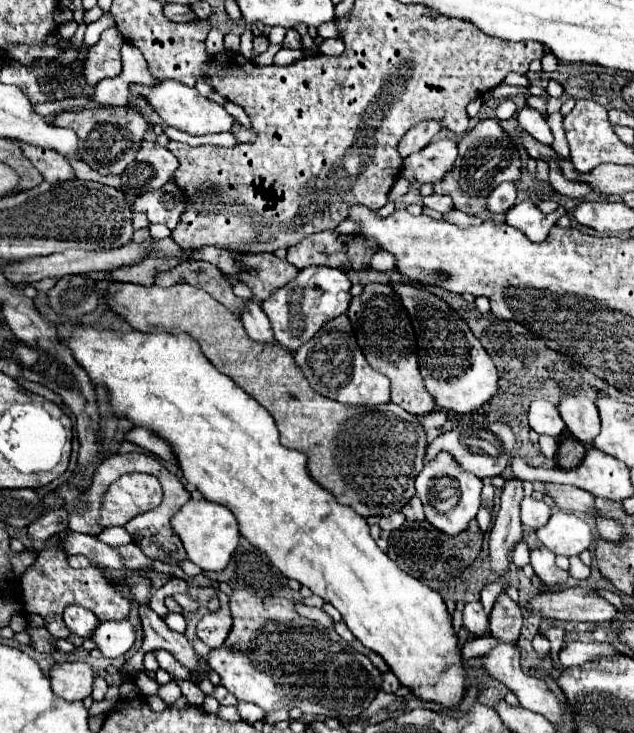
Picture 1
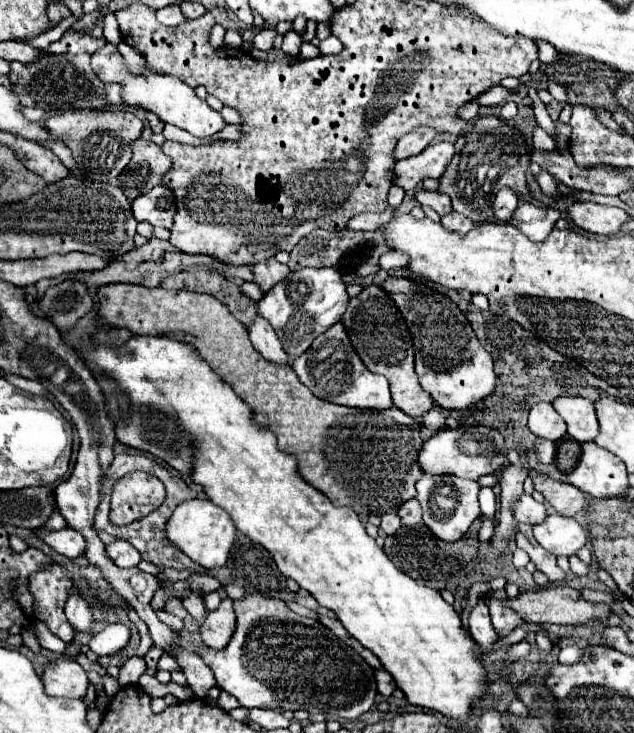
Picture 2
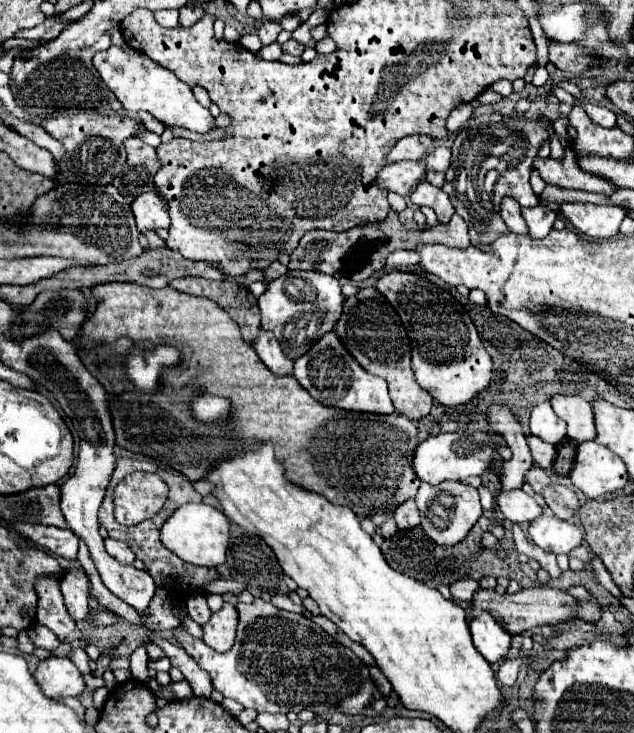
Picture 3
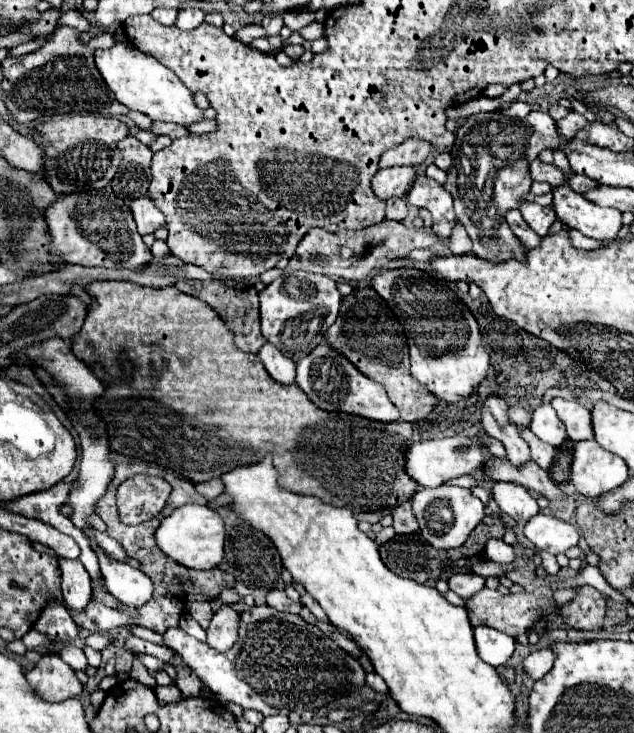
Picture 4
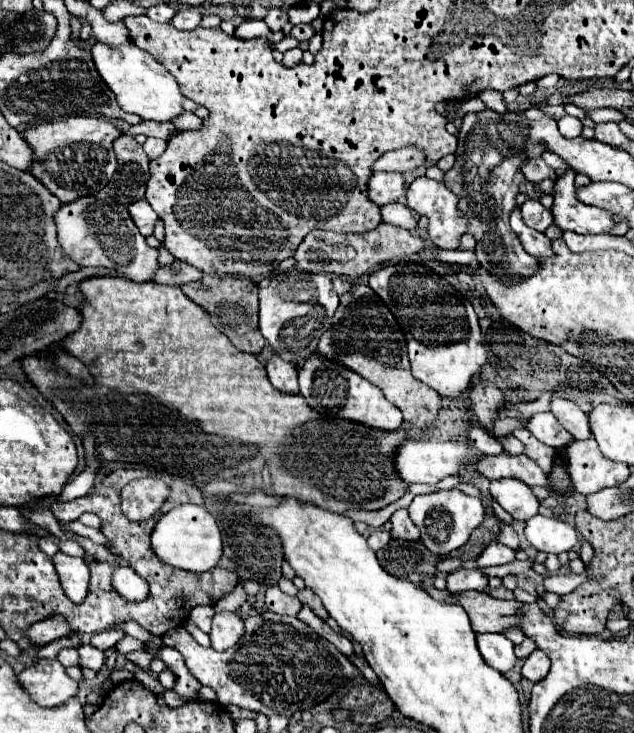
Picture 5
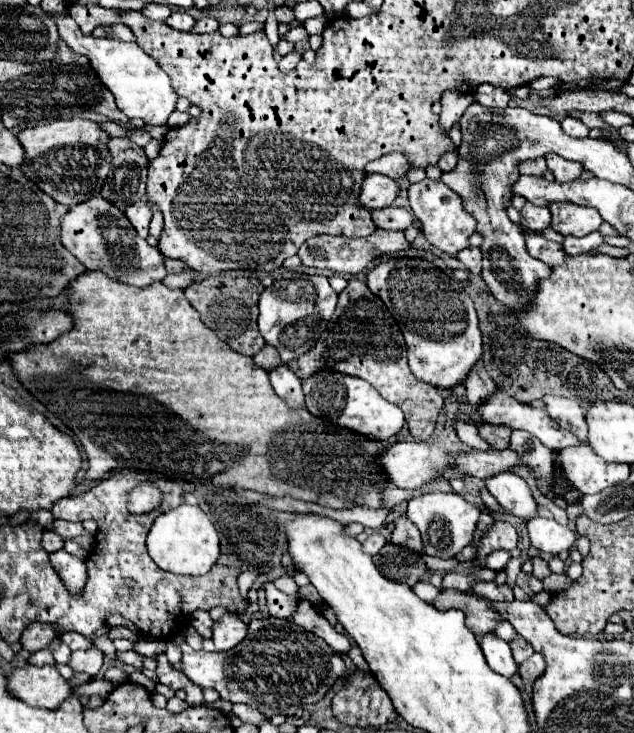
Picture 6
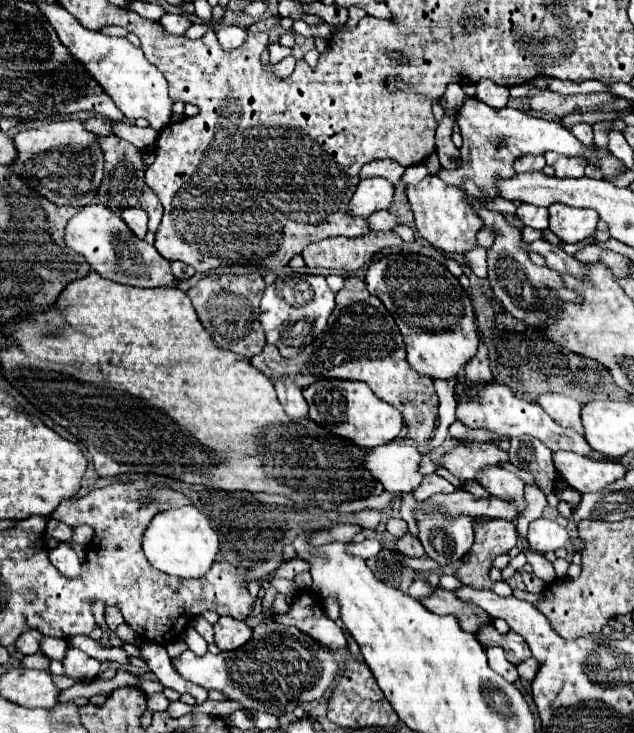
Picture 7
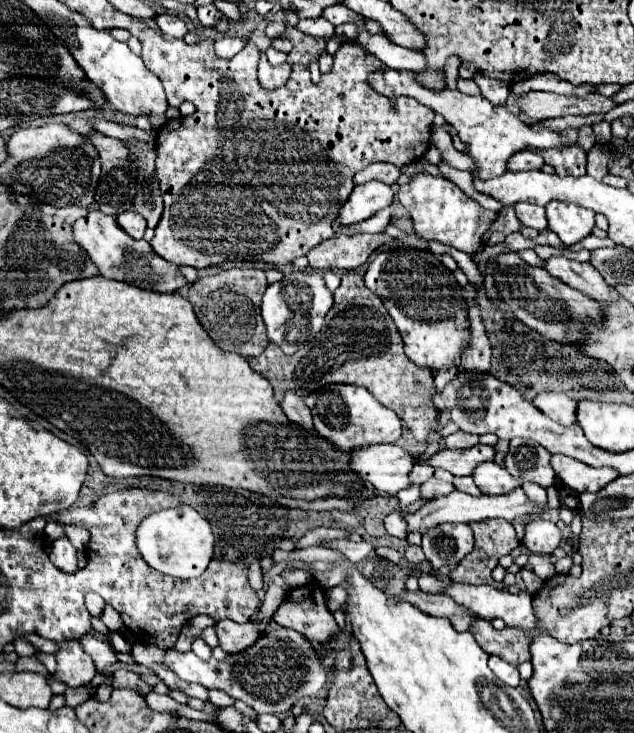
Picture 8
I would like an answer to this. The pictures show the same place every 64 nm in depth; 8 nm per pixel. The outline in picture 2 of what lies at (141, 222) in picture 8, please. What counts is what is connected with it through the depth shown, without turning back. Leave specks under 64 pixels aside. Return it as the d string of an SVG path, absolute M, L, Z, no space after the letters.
M158 186L152 192L138 196L132 202L132 212L138 222L146 220L152 226L172 228L176 216L176 198L172 190L168 190L166 186Z

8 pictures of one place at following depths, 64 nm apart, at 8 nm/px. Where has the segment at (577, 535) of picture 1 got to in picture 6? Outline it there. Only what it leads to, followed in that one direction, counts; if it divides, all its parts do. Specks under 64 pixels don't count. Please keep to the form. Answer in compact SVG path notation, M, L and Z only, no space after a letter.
M534 516L526 526L530 544L540 552L560 554L562 550L570 550L576 544L576 534L568 526L558 524L554 518Z

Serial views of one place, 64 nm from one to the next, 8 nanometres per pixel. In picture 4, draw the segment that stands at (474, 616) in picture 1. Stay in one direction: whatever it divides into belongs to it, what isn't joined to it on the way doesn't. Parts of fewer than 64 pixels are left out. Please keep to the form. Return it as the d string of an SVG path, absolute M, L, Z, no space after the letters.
M476 626L474 642L480 658L494 668L506 666L514 652L514 638L500 630L492 630L492 626Z

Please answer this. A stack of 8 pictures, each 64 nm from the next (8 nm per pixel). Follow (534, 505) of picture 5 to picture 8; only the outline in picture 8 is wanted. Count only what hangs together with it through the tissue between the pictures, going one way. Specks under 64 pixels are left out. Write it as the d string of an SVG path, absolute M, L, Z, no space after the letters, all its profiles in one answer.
M484 462L474 470L472 476L482 494L508 494L520 488L520 482L516 482L516 478L512 478L512 474L508 474L508 470L496 462Z

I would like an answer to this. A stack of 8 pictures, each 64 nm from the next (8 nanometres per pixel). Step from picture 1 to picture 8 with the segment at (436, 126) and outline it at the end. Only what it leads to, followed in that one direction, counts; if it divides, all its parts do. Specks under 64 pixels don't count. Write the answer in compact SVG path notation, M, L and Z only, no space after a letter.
M374 162L370 166L366 166L364 170L360 170L356 176L354 176L354 182L356 184L364 184L364 182L370 182L370 180L380 180L384 184L396 184L400 176L400 168L394 166L394 164L388 164L388 162Z

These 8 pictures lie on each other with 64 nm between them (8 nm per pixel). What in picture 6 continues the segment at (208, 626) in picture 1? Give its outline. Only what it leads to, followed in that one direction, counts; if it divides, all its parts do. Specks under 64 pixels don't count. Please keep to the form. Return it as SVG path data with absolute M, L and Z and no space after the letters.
M224 614L220 620L214 622L214 636L212 642L218 652L236 646L246 636L246 624L240 620L238 614Z

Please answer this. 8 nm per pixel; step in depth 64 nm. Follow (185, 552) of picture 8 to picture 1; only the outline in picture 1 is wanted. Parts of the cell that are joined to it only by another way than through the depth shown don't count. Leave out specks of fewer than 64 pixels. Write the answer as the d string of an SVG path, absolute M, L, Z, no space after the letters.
M204 498L188 500L180 508L180 512L172 518L172 528L176 534L180 534L188 560L192 560L202 570L212 570L212 572L222 572L228 566L236 550L236 544L240 540L240 530L234 514L228 508L208 502Z

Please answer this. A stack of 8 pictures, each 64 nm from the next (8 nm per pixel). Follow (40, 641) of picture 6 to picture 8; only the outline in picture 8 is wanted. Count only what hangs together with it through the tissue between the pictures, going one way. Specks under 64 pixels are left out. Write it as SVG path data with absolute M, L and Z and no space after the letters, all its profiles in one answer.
M16 638L14 640L14 648L18 652L18 656L34 656L36 654L36 646L32 646L28 640L24 638Z

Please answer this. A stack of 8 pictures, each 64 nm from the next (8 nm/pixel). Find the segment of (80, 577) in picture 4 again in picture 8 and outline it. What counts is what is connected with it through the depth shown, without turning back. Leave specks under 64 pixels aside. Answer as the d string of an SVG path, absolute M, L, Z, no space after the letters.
M60 538L54 542L52 552L50 552L50 560L52 564L56 564L56 568L60 568L62 572L74 574L78 570L78 560L76 560L76 548L70 544L68 538Z

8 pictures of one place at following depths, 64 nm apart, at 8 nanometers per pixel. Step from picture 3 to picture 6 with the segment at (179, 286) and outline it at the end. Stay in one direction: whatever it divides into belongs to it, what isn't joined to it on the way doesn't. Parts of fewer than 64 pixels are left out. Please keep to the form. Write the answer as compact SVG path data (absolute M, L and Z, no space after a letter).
M226 272L226 274L216 274L216 276L206 276L200 282L190 284L184 288L184 294L188 302L200 312L202 322L212 328L218 338L224 338L224 342L230 344L232 350L254 356L264 348L264 338L258 332L258 298L262 294L264 286L262 282L252 274L242 274L242 272Z

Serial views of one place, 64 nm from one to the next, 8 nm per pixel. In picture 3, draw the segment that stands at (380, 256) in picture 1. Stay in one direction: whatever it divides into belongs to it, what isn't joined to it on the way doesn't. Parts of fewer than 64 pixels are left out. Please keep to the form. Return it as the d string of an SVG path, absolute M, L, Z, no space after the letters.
M399 250L388 255L385 266L388 268L397 268L401 266L410 266L418 264L420 256L414 251Z

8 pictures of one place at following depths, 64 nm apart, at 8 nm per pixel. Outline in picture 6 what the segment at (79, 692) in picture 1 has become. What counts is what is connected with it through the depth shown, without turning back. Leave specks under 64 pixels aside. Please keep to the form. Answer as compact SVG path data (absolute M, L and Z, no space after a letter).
M52 664L46 666L24 666L8 674L8 690L30 706L50 708L60 706L68 696L72 696L72 684L58 672Z

